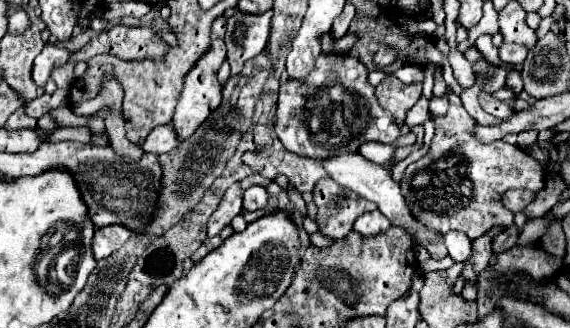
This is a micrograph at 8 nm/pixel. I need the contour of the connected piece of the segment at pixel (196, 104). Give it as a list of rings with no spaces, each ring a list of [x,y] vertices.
[[[220,16],[212,24],[212,48],[196,62],[196,66],[188,72],[182,96],[178,100],[178,106],[172,116],[172,128],[178,136],[178,140],[184,140],[196,132],[196,128],[220,106],[222,100],[222,86],[216,78],[220,64],[226,60],[226,46],[224,46],[224,32],[226,32],[226,18]]]

